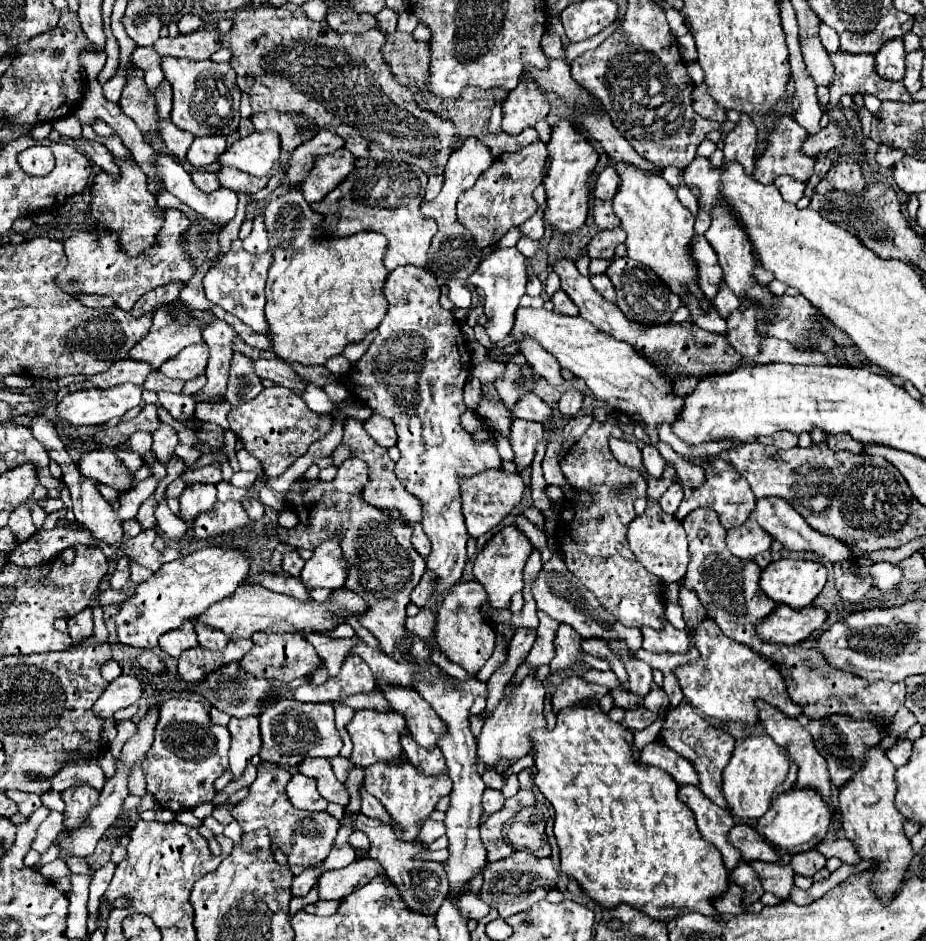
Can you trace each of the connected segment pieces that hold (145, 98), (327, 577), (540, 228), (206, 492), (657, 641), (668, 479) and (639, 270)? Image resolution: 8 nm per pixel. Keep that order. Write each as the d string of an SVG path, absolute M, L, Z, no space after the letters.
M128 67L128 83L122 91L120 107L130 119L136 121L142 133L158 133L158 115L154 99L142 81L142 73L134 71L132 67Z
M330 539L314 549L312 559L306 561L300 579L306 589L340 589L346 581L346 559L340 543Z
M544 205L538 207L538 211L536 211L536 215L534 215L532 219L528 219L528 221L522 223L522 225L518 225L518 229L520 229L520 233L522 233L524 237L536 239L536 241L542 237L542 233L544 233L544 219L542 219L542 213L544 213Z
M188 483L180 495L180 519L196 519L216 503L216 487L210 483Z
M672 625L664 627L664 631L652 631L648 627L642 629L644 643L642 647L652 653L688 653L690 635L686 631L678 631Z
M666 463L662 477L659 479L648 477L648 479L646 479L646 481L648 481L648 497L646 497L646 499L658 503L658 499L660 499L660 497L664 495L664 491L674 483L674 479L676 479L676 469L674 469L674 465Z
M614 257L612 265L606 269L606 275L610 277L610 281L614 283L614 289L618 293L616 305L628 319L632 319L636 323L644 323L644 325L668 323L670 317L674 315L674 311L680 307L680 297L676 293L672 293L670 287L650 267L638 265L634 259Z

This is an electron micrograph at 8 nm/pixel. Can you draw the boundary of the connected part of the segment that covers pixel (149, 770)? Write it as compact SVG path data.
M170 697L156 703L156 709L158 709L156 737L142 761L142 771L148 783L146 789L156 797L160 807L166 807L174 813L210 801L216 795L212 783L228 769L230 749L228 727L216 725L208 709L192 699Z

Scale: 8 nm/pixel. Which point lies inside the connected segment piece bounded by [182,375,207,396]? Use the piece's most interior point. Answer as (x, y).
(192, 386)

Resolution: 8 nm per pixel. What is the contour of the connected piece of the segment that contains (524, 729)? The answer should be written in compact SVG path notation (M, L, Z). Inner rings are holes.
M530 673L516 691L510 691L510 687L506 687L500 705L488 715L488 719L482 727L482 733L478 737L478 759L480 759L480 763L488 765L488 769L482 773L486 787L490 787L490 789L504 787L506 777L504 777L504 773L496 771L496 763L500 759L522 759L524 755L528 755L532 751L530 733L546 727L546 719L542 715L544 695L546 695L546 691L544 691L542 683L534 679L534 673Z

